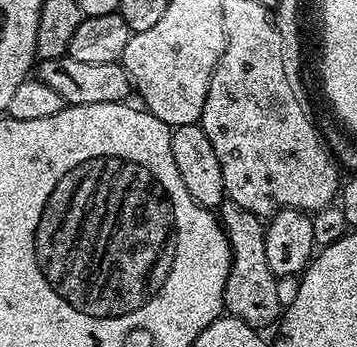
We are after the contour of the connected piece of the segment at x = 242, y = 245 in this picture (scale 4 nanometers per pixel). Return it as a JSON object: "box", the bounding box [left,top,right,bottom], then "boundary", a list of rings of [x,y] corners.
{"box":[217,199,281,330],"boundary":[[[224,199],[217,209],[219,223],[231,247],[231,269],[225,282],[223,307],[226,315],[236,316],[250,328],[264,330],[276,323],[281,316],[281,305],[277,298],[277,277],[269,270],[269,258],[265,258],[264,221],[245,206],[237,206],[237,202]]]}

